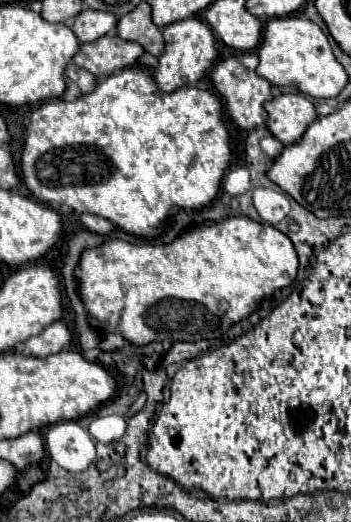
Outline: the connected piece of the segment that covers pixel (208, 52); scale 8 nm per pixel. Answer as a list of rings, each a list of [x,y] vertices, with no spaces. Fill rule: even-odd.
[[[186,18],[172,22],[162,30],[162,36],[164,36],[164,52],[162,56],[158,56],[158,68],[152,74],[156,86],[162,92],[174,92],[180,86],[196,84],[212,68],[218,56],[212,30],[200,18]]]

